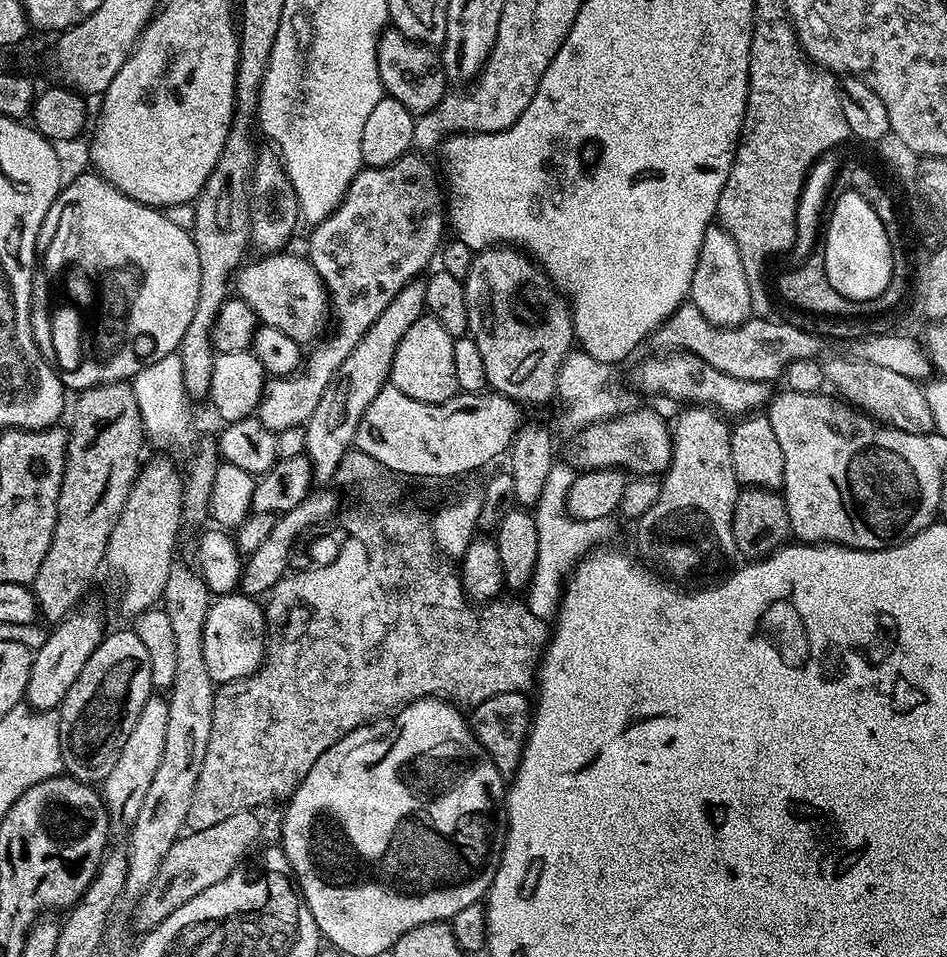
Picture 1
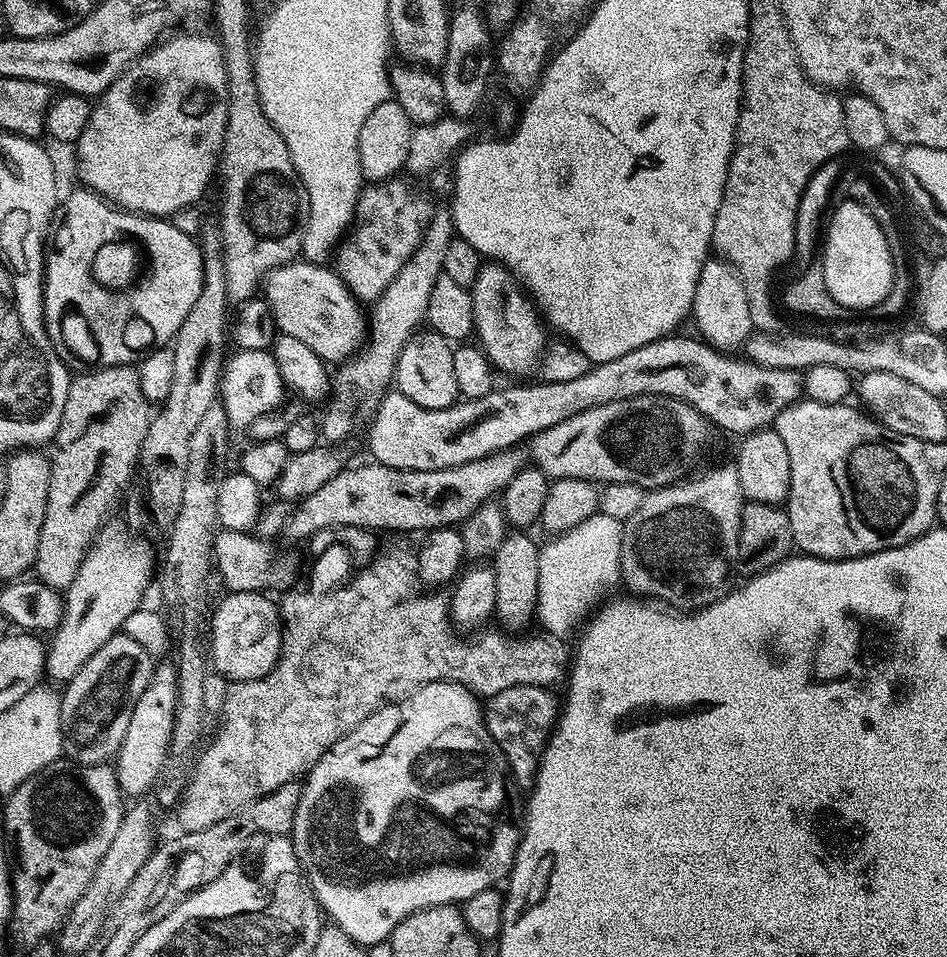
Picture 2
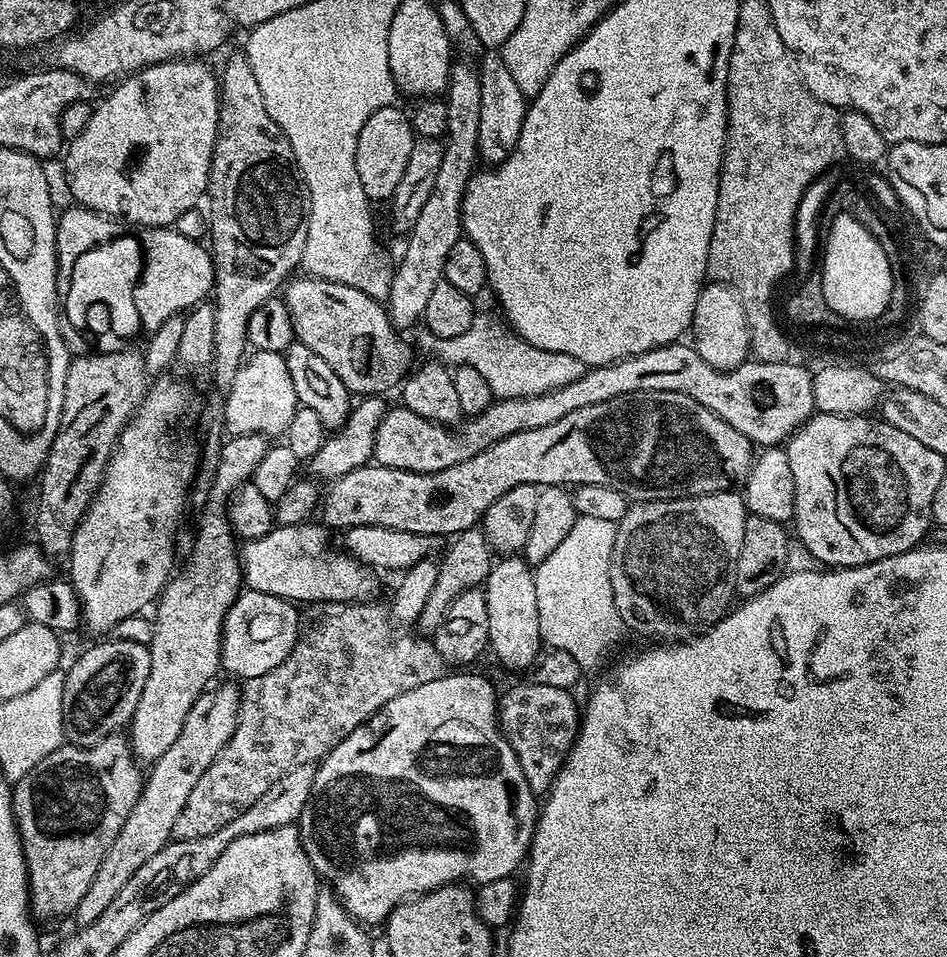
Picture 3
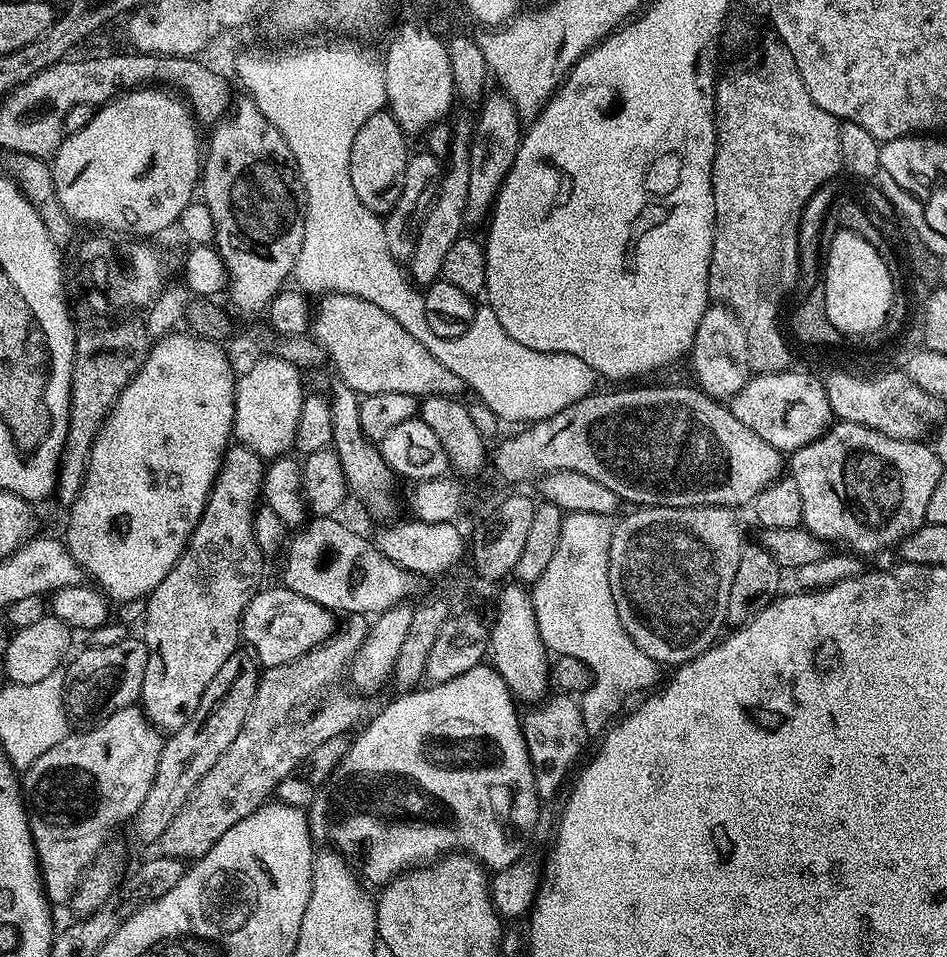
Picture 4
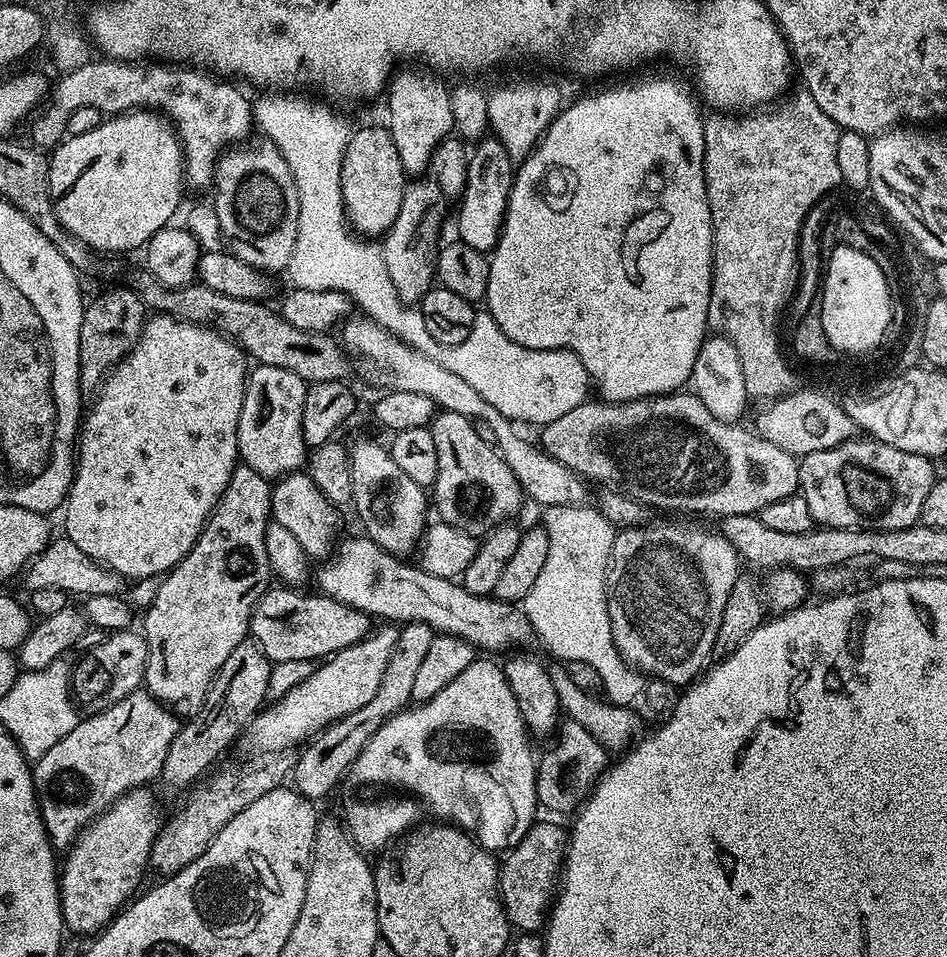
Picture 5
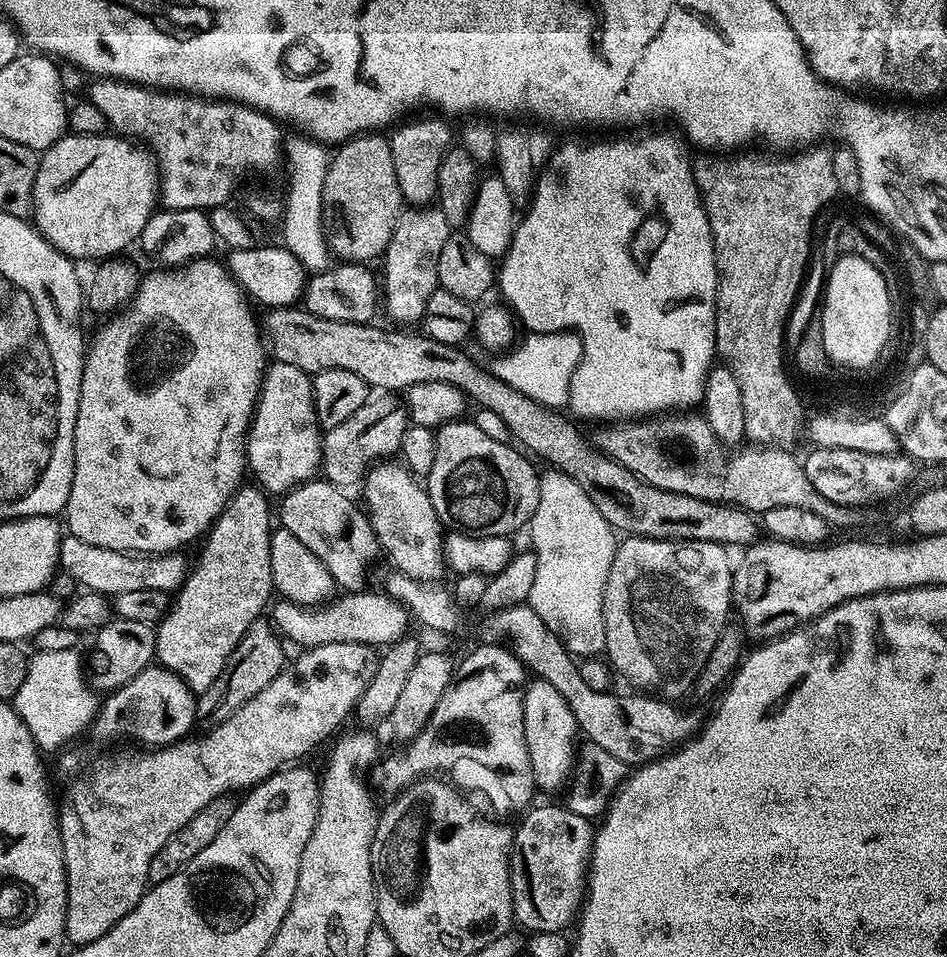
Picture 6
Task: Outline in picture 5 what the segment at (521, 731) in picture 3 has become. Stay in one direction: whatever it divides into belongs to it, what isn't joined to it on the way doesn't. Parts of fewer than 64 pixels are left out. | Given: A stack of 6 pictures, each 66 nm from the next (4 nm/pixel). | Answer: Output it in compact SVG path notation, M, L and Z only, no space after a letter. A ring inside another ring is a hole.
M567 718L559 723L554 739L554 744L543 755L540 754L537 761L537 803L543 809L571 815L581 807L601 774L607 771L610 754L584 726ZM564 762L572 762L565 772Z

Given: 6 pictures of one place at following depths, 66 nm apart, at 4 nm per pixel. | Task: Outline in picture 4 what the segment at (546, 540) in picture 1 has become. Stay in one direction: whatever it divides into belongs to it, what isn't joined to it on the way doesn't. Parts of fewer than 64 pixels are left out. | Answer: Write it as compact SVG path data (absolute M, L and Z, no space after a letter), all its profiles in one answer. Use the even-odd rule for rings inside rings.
M570 522L562 524L560 541L557 549L554 550L554 556L546 567L545 573L536 580L531 589L532 605L538 622L538 634L549 653L578 658L578 662L585 664L591 672L593 685L579 701L579 705L581 714L584 715L586 730L589 734L596 734L596 732L600 734L605 731L609 723L608 716L614 715L615 717L625 707L623 704L627 702L628 696L634 695L635 692L647 693L661 683L662 666L654 658L650 658L650 654L634 646L630 634L626 634L622 626L622 618L618 618L618 610L610 594L610 578L608 577L613 525L608 522L576 523L580 524L570 524Z

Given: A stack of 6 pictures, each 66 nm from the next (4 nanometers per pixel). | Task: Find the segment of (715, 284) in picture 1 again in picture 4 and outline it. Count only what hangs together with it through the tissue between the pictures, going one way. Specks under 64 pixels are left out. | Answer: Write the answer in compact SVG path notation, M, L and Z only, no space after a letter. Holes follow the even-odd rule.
M710 306L698 322L694 342L690 349L690 361L696 371L695 383L713 398L731 398L750 378L748 351L744 327L732 313L723 306Z

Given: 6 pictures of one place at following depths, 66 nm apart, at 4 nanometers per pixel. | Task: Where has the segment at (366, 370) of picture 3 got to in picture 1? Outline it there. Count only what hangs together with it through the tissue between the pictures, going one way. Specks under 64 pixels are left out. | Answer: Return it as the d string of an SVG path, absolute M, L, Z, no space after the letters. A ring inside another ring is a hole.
M288 250L275 251L262 259L257 264L245 263L235 273L235 295L250 305L261 325L282 330L301 346L311 345L330 324L330 297L322 278L303 255L291 256Z

